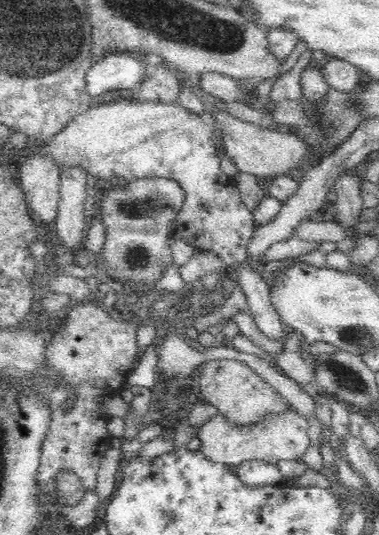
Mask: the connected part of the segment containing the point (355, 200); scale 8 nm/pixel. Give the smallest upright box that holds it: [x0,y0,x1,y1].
[329,170,363,228]

